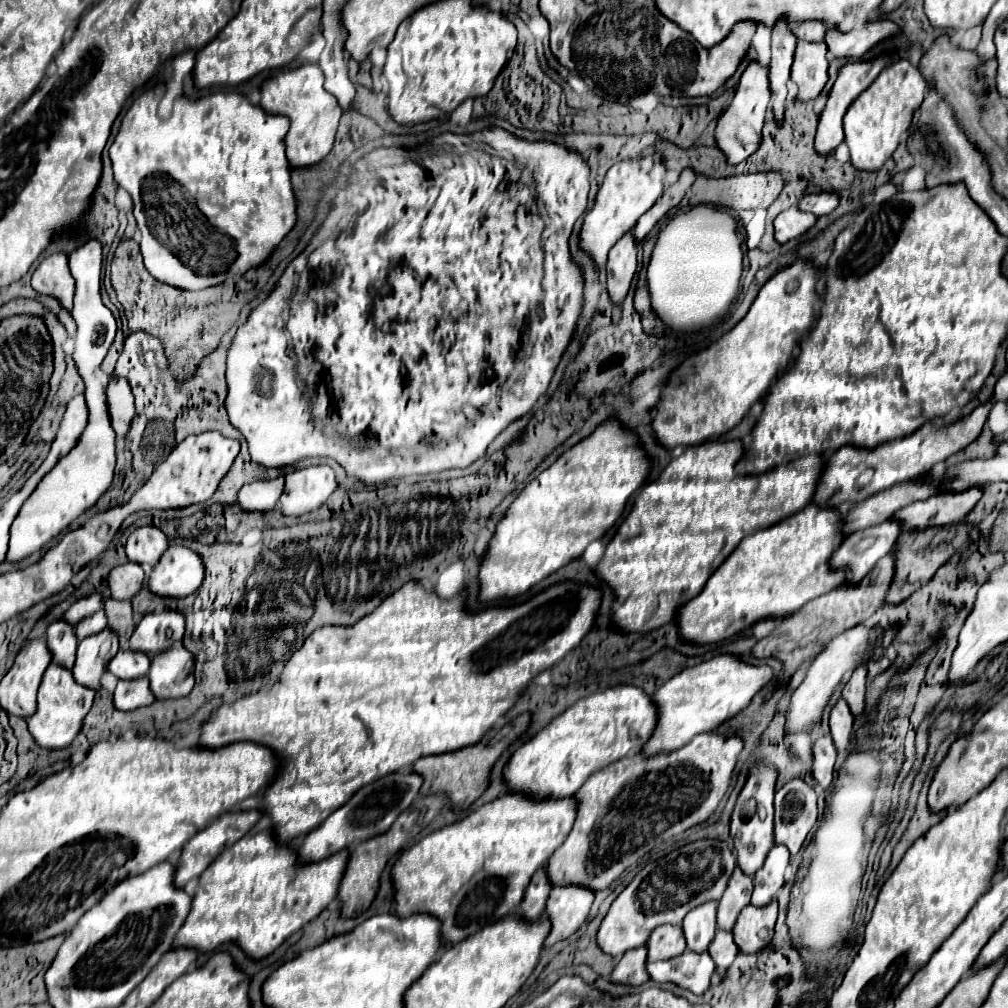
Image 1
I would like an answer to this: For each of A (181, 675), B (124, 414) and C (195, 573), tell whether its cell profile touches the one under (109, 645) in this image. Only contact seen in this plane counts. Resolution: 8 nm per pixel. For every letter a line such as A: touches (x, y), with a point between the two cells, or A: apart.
A: apart
B: apart
C: apart

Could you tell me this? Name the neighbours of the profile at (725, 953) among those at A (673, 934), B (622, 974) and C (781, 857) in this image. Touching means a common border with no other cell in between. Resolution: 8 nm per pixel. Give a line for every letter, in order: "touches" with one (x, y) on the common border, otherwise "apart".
A: apart
B: apart
C: apart

